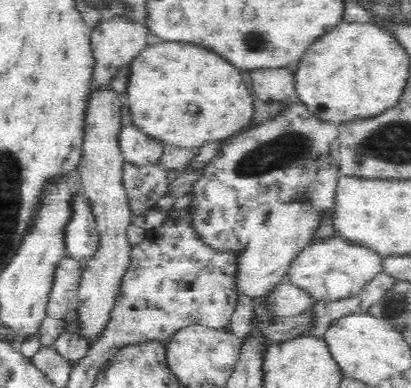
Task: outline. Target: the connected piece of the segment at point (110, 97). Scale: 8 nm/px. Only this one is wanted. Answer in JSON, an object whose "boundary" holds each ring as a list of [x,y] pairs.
{"boundary":[[[111,88],[93,89],[84,122],[78,171],[81,175],[83,195],[88,198],[91,205],[91,214],[100,235],[100,248],[95,257],[87,262],[82,272],[76,307],[79,335],[83,335],[90,343],[104,327],[104,322],[107,322],[122,274],[129,266],[132,250],[126,236],[127,226],[131,224],[131,213],[128,194],[122,183],[122,167],[125,161],[118,146],[123,101],[124,99]]]}

